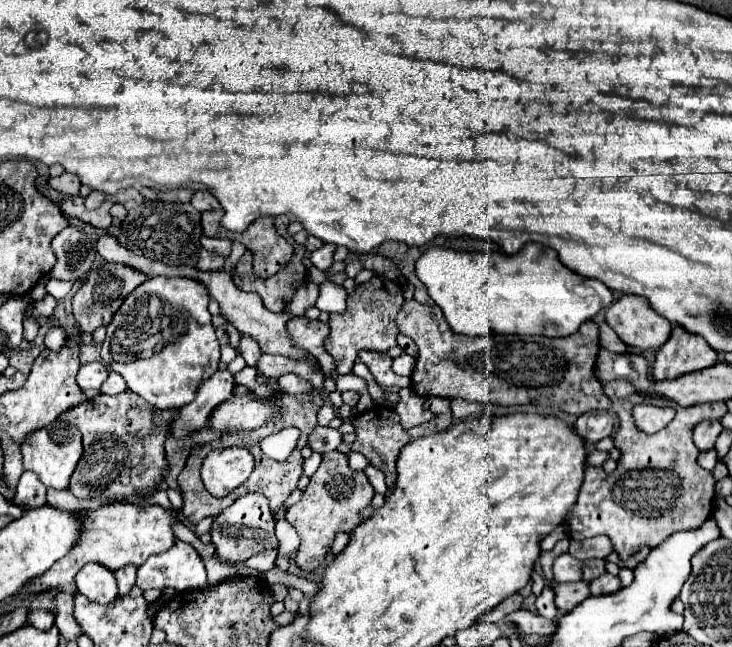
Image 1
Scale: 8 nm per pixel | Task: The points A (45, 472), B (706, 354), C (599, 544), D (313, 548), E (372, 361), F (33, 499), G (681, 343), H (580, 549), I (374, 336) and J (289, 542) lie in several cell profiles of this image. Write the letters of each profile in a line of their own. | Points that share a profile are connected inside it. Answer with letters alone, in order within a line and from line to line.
A
B G
C H
D
E
F
I
J

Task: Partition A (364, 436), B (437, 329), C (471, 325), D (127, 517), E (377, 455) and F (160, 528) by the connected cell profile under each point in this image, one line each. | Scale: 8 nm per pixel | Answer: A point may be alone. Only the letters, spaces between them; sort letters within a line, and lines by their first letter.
A E
B
C
D F

